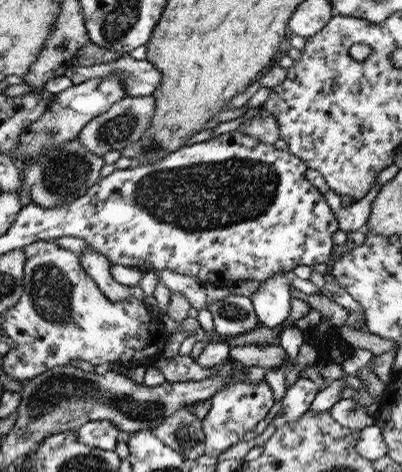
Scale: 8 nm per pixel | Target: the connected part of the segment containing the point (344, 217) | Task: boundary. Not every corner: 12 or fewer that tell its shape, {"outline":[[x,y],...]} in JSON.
{"outline":[[380,186],[346,205],[329,188],[324,193],[342,232],[356,232],[367,224]]}

